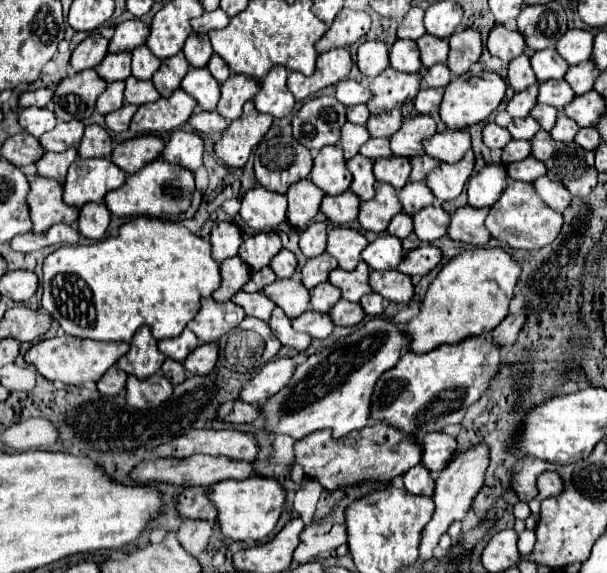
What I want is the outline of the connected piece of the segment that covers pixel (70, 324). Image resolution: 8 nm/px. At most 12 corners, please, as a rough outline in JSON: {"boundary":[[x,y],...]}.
{"boundary":[[135,217],[51,253],[41,305],[73,337],[183,333],[219,289],[209,241]]}

